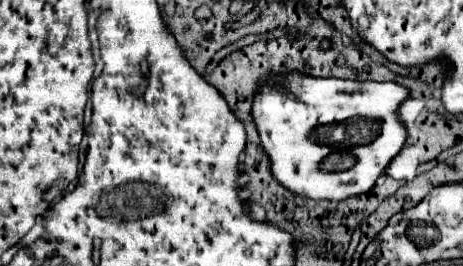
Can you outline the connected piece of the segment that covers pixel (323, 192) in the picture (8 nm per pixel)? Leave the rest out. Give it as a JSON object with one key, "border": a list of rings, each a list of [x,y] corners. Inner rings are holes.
{"border":[[[290,72],[290,74],[284,78],[284,92],[288,92],[290,98],[268,98],[268,106],[264,106],[264,122],[256,122],[256,126],[258,126],[258,132],[260,132],[262,146],[264,146],[266,154],[270,156],[274,178],[276,178],[282,186],[286,186],[290,192],[294,192],[294,194],[306,196],[306,198],[312,198],[312,200],[324,200],[324,198],[326,198],[326,200],[346,200],[346,198],[350,198],[350,196],[364,194],[364,192],[368,192],[368,190],[374,188],[376,180],[386,172],[390,160],[392,160],[392,158],[404,148],[404,144],[406,144],[408,132],[406,132],[406,126],[402,124],[402,120],[398,118],[398,108],[400,108],[400,104],[410,96],[410,90],[404,88],[404,86],[400,86],[400,84],[396,84],[396,82],[358,82],[358,80],[354,82],[354,80],[340,80],[340,78],[312,78],[312,76],[304,76],[304,74],[300,74],[300,72]],[[328,124],[330,124],[330,126],[338,126],[338,136],[332,138],[332,132],[330,132],[330,136],[316,136],[318,130],[320,130],[322,126],[328,126]],[[342,148],[350,148],[350,152],[356,156],[358,162],[356,162],[350,170],[346,170],[346,172],[326,172],[326,170],[322,170],[322,168],[320,168],[322,160],[324,160],[330,152],[336,152],[336,150],[342,150]]]}

